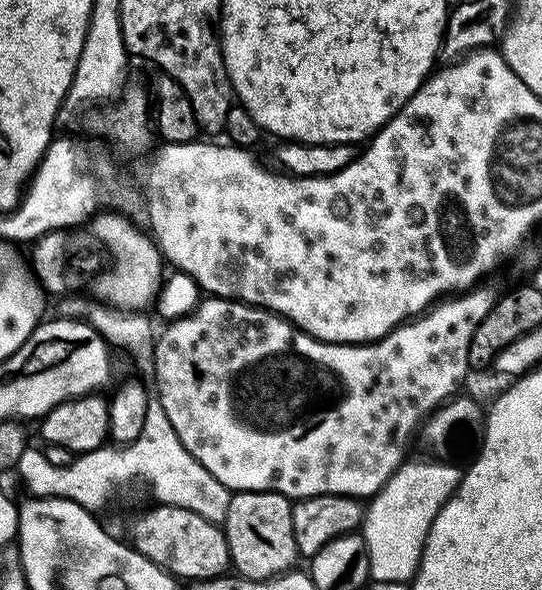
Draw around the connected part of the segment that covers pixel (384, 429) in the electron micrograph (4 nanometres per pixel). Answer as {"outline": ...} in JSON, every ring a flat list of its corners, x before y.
{"outline":[[473,287,459,295,454,296,452,305,444,305,444,309,440,309,440,313,432,313,432,317,428,317,428,321,420,321,420,325,412,325,412,329,400,329,400,333,396,333,396,337,388,337,388,341,384,341,384,345,379,345,377,341,371,343,337,343,334,341,320,341,317,337,311,337,308,333,303,333,301,329,291,325,289,321,285,321,283,317,276,313,270,313,267,309,260,309,257,305,245,305,243,301,229,301,227,297,205,296,203,300,197,304,191,313,184,317,178,317,167,322,168,325,155,338,156,344,156,379,154,389,160,393,184,393,188,389,188,409,184,409,178,413,178,432,182,439,182,447,186,447,186,451,190,451,190,455,194,455,194,459,198,459,198,463,202,463,202,467,206,467,206,471,210,471,210,475,214,475,214,479,218,479,218,483,222,483,230,491,239,491,241,493,267,493,269,491,280,493,283,497,289,499,303,499,306,497,317,497,318,495,326,495,327,493,343,493,346,497,355,497,357,499,368,499,380,492,380,488,388,482,388,478,400,468,405,460,404,448,408,445,408,440,412,437,412,428,421,424,422,418,426,417,437,405,444,404,457,392,456,389,460,385,460,380,467,373,470,373,468,363,468,352,470,351,470,335,474,335,474,331,478,327,478,323,482,323,482,319,486,319,486,315,490,315,490,307,494,307,498,293,497,290,480,289,484,287]]}

